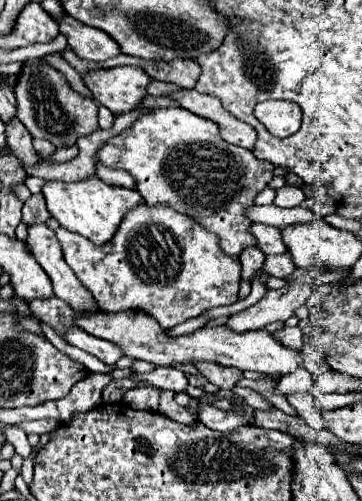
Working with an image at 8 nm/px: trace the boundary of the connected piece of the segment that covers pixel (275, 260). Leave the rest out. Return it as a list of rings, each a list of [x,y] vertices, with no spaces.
[[[289,254],[267,256],[261,272],[267,272],[267,274],[277,276],[277,278],[289,278],[295,272],[295,264],[293,264],[293,258]]]

